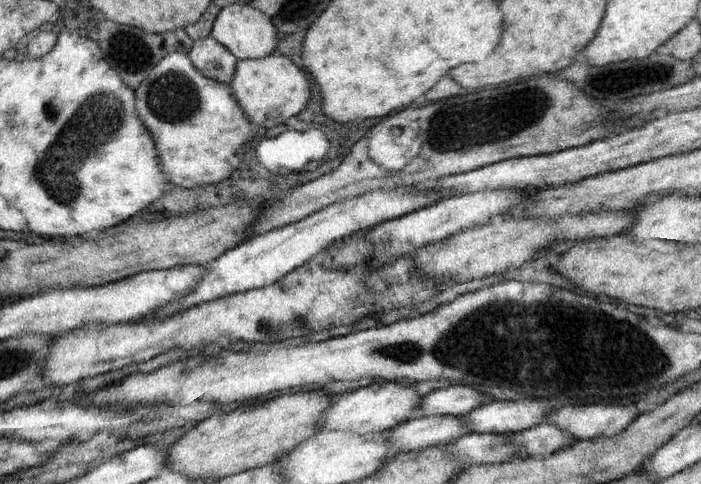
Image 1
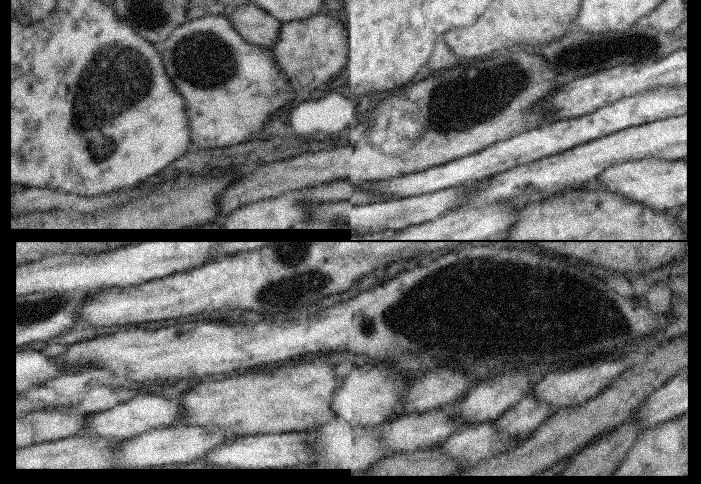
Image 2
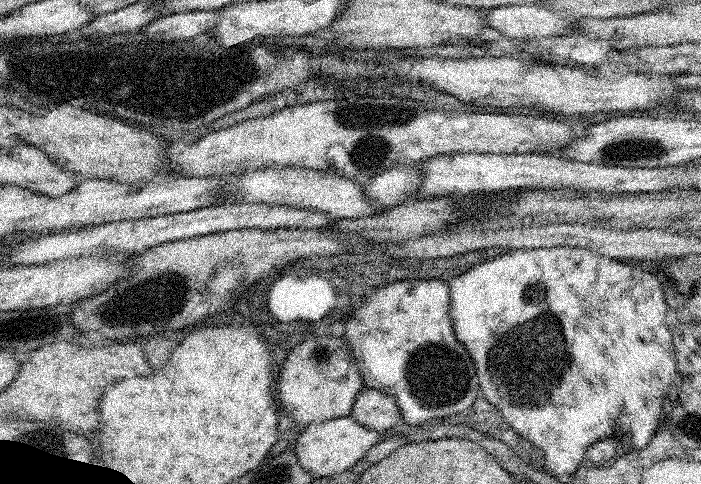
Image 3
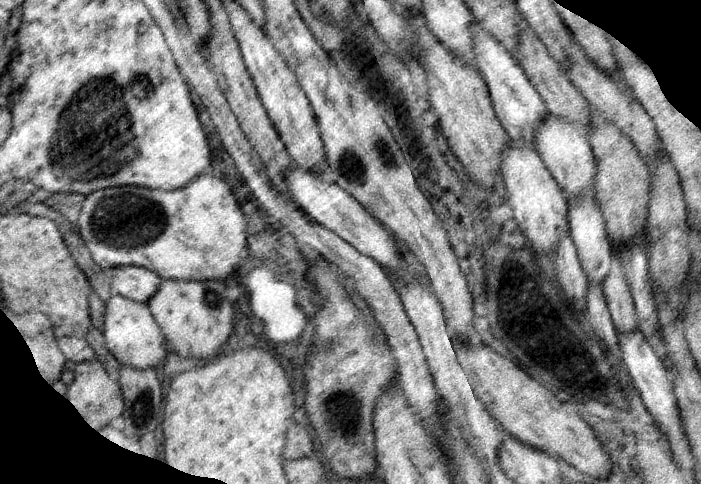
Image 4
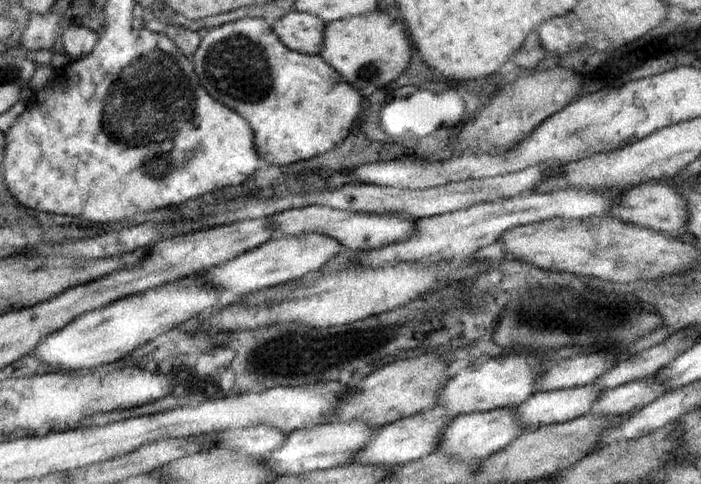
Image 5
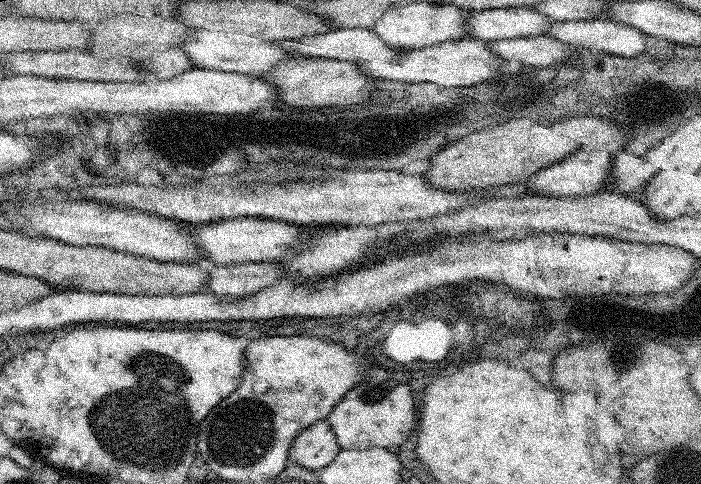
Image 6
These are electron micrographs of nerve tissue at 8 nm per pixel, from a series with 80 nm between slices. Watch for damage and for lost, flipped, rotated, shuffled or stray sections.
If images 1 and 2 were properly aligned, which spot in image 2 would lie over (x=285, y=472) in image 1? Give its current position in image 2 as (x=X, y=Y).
(x=276, y=449)

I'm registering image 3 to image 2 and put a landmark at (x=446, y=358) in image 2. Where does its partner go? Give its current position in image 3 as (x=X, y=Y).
(x=190, y=44)

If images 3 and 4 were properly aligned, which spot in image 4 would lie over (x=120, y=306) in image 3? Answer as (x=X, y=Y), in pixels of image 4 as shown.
(x=354, y=441)

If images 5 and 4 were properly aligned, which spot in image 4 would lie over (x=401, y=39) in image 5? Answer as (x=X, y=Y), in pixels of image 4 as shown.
(x=212, y=359)

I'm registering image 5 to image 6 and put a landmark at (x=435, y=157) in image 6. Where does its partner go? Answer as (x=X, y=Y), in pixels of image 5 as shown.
(x=504, y=258)

